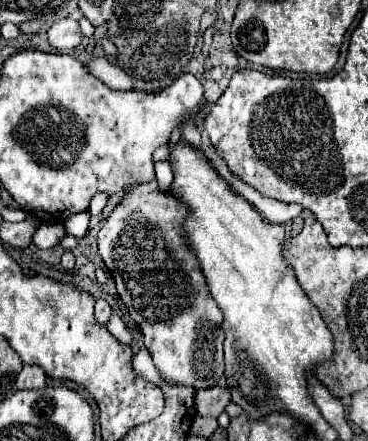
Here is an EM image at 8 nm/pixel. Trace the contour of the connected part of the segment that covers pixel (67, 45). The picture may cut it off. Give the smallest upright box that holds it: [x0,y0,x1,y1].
[48,19,82,51]

